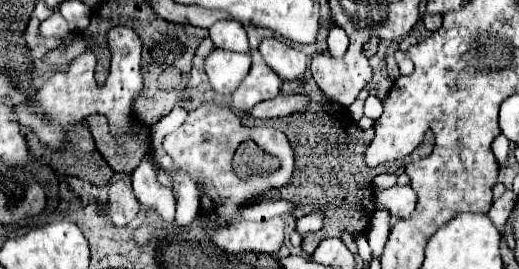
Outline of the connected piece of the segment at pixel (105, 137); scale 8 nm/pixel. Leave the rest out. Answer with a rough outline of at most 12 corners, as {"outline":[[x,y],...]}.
{"outline":[[104,115],[86,119],[96,149],[116,173],[148,153],[148,127],[112,135]]}

